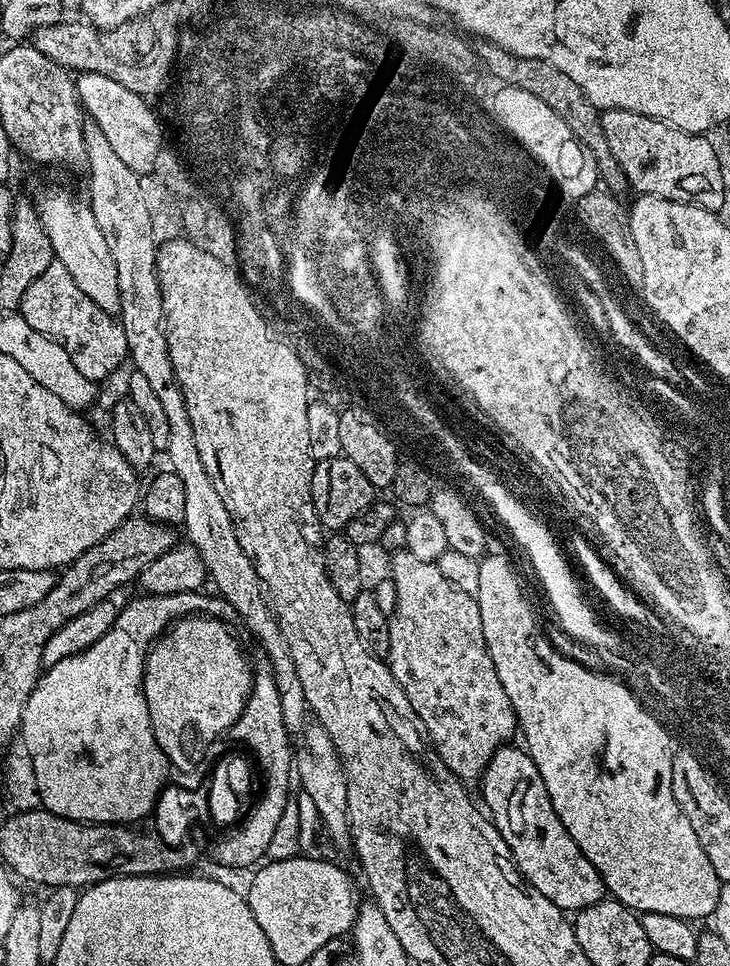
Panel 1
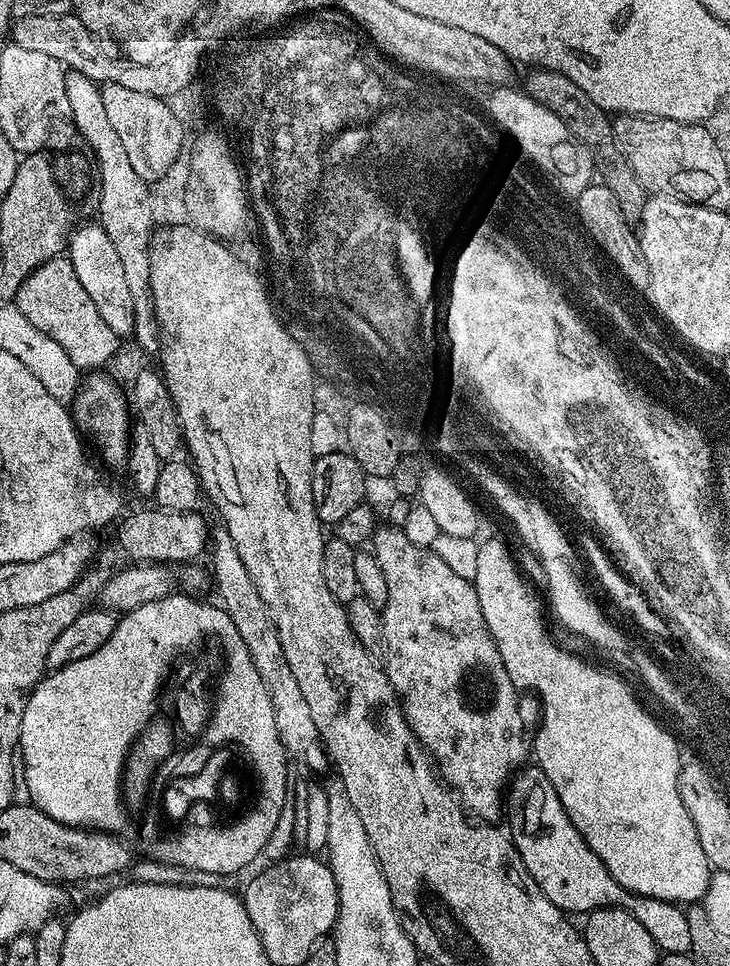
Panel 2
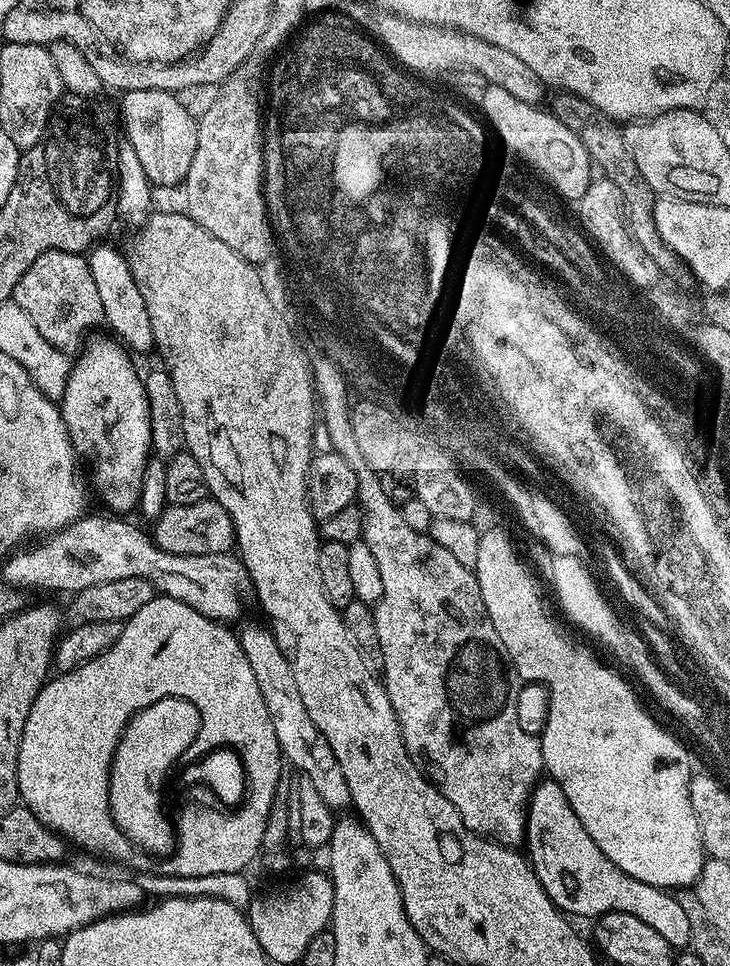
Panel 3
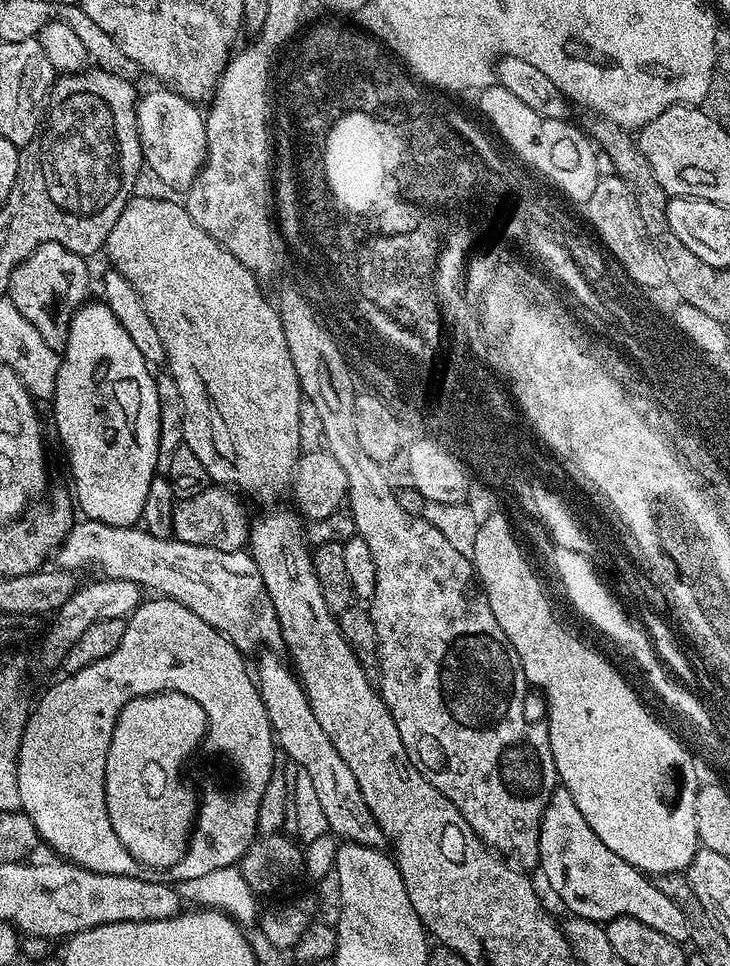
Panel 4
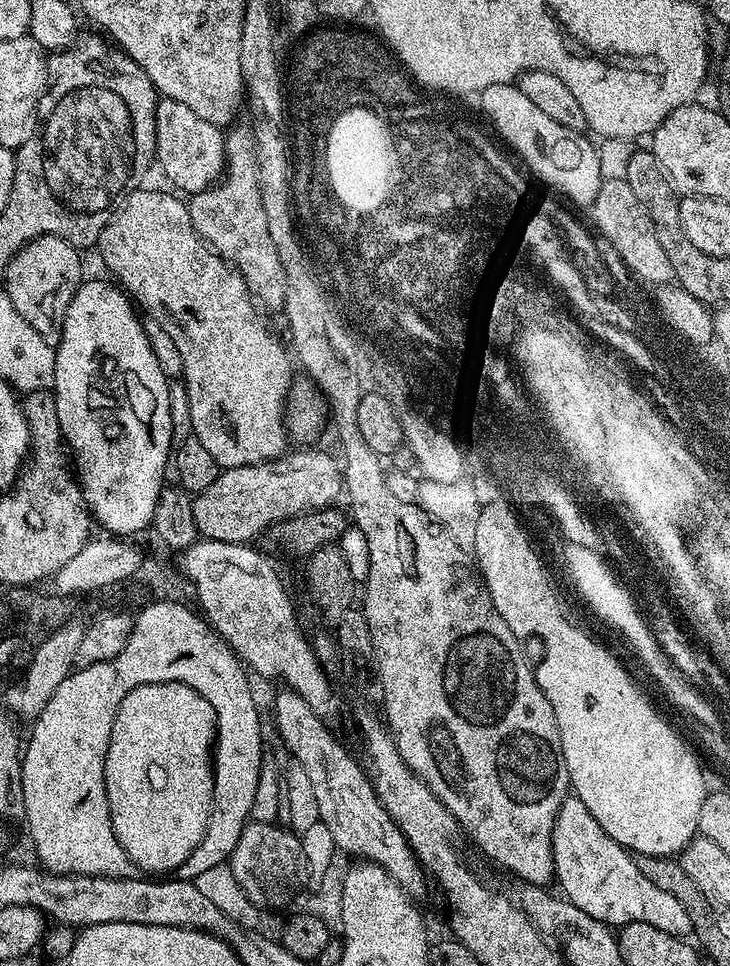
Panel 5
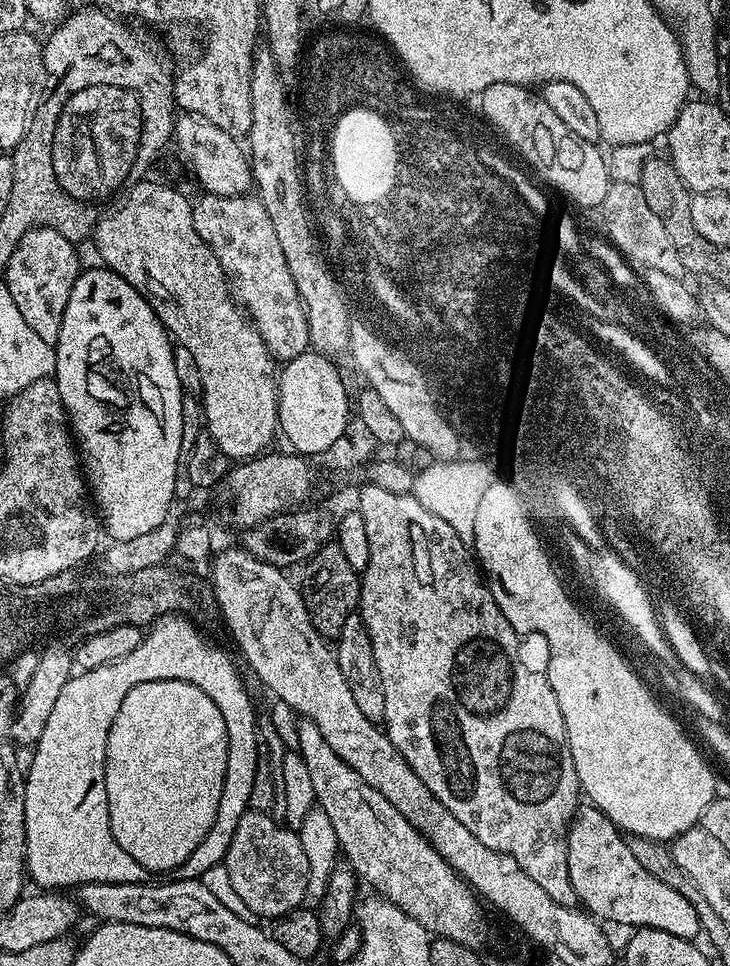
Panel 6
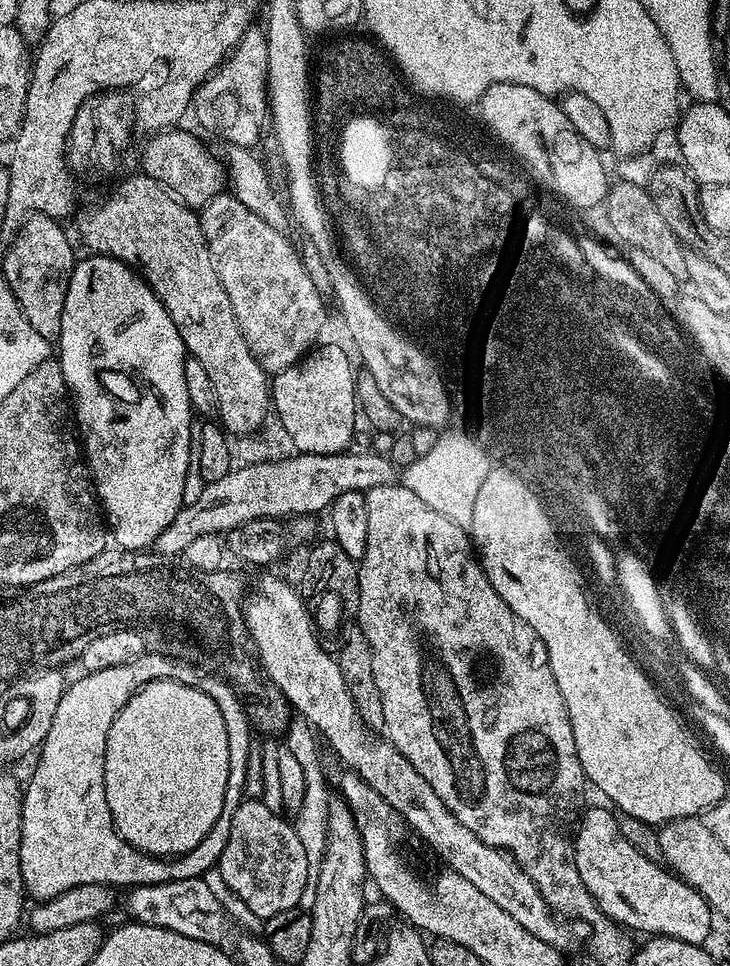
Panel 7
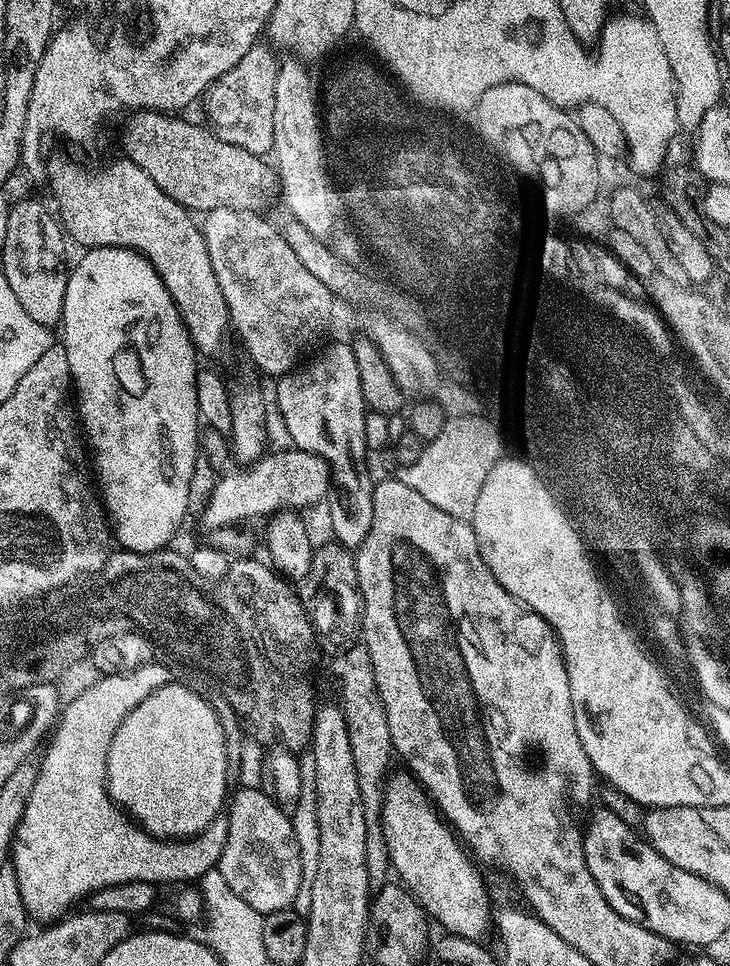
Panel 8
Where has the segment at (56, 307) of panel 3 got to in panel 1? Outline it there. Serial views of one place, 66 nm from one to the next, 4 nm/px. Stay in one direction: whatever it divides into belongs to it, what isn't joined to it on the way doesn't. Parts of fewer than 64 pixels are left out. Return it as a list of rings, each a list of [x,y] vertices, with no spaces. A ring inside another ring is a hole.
[[[59,262],[46,266],[46,270],[42,270],[42,274],[38,274],[38,278],[34,278],[34,282],[30,282],[30,286],[26,286],[26,294],[22,294],[18,312],[19,315],[26,318],[26,322],[30,322],[30,326],[34,326],[34,330],[38,330],[38,334],[46,334],[54,342],[58,342],[58,346],[65,348],[71,354],[74,366],[78,366],[78,370],[86,378],[103,382],[107,376],[112,376],[119,370],[123,360],[125,363],[129,359],[126,334],[122,330],[119,319],[115,315],[104,313],[99,309],[75,285],[74,278]]]

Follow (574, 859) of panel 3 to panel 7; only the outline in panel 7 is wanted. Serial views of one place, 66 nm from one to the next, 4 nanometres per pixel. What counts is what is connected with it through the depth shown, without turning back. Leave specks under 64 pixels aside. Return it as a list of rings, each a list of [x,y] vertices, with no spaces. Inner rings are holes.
[[[592,808],[586,812],[579,817],[574,832],[576,865],[596,905],[609,918],[633,933],[648,932],[644,934],[669,936],[703,945],[704,939],[712,932],[714,913],[702,893],[691,888],[663,863],[648,860],[646,854],[634,850],[634,846],[622,838],[615,811]]]

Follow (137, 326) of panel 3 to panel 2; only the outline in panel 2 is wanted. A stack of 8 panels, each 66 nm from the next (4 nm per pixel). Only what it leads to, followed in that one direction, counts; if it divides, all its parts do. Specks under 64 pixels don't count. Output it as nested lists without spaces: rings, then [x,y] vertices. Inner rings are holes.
[[[92,222],[82,226],[77,227],[69,237],[66,254],[74,266],[78,280],[85,287],[86,294],[94,302],[106,326],[113,330],[116,336],[131,337],[134,330],[134,298],[130,298],[126,273],[122,271],[122,262],[115,251],[114,242],[110,241],[99,224]]]

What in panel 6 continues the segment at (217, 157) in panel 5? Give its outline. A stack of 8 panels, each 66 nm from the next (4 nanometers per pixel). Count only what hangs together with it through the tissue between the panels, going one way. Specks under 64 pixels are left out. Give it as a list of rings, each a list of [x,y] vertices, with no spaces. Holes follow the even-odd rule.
[[[180,114],[174,120],[174,145],[180,160],[196,175],[205,193],[214,197],[243,197],[249,191],[252,166],[241,141],[218,130],[210,122],[191,114]]]

